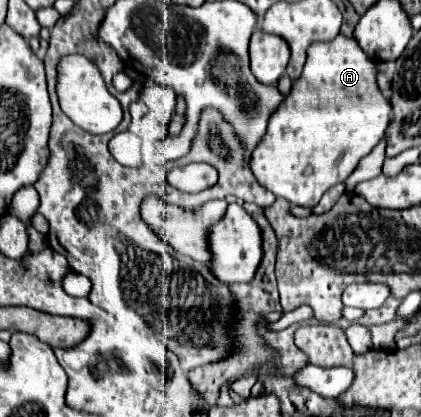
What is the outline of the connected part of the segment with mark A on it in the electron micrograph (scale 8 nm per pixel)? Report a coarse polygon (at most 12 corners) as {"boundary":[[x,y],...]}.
{"boundary":[[354,38],[312,44],[250,168],[314,208],[392,106]]}

